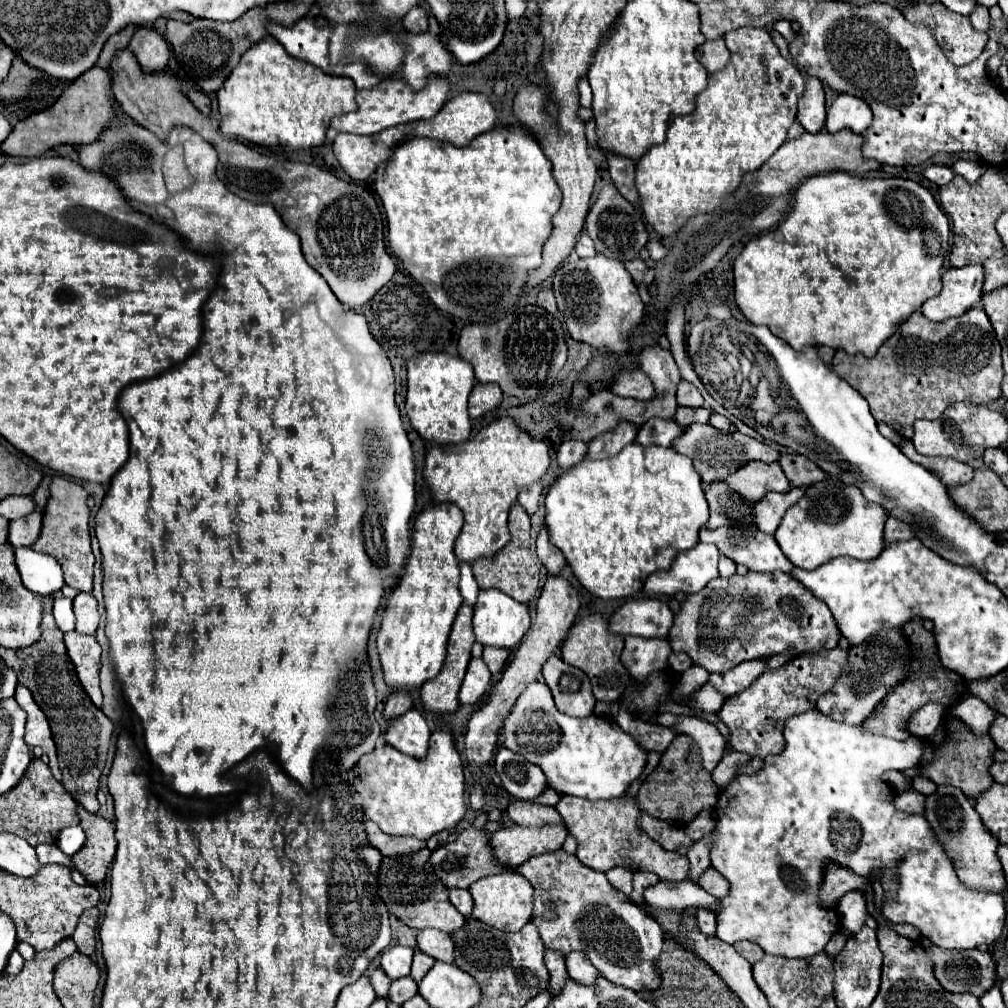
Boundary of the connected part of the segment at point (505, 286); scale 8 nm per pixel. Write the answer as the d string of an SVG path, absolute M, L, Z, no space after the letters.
M495 127L493 131L477 135L477 139L473 139L473 143L469 143L467 147L455 147L451 143L443 143L443 141L435 141L435 139L411 137L395 149L395 153L391 155L389 161L379 165L379 169L377 169L377 195L381 197L381 203L383 203L383 209L387 215L387 227L389 227L387 239L389 239L391 253L403 261L403 267L409 271L409 275L417 283L423 285L423 289L427 291L431 301L441 311L445 311L453 317L459 317L463 321L471 321L471 323L483 323L491 317L499 319L519 301L523 287L527 283L529 271L533 271L541 265L541 249L543 249L543 243L549 239L551 229L553 229L551 219L561 207L561 189L551 175L551 163L547 161L541 147L537 147L537 141L533 139L533 135L529 135L521 127Z

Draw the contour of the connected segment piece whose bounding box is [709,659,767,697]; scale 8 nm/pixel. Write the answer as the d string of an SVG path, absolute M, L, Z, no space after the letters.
M767 659L739 663L737 667L733 667L733 671L711 673L709 683L713 683L725 697L731 697L731 695L743 691L745 687L749 687L765 671L765 665L767 665Z

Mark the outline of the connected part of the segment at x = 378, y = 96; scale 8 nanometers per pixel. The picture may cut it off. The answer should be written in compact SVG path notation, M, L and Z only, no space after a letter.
M429 79L425 89L419 93L413 93L411 87L405 81L383 81L371 91L357 91L357 105L359 109L347 115L339 115L331 119L331 127L339 133L357 133L357 135L373 135L379 133L387 127L401 125L407 121L419 121L419 119L429 119L437 115L437 111L445 105L447 101L447 91L449 83L447 79Z

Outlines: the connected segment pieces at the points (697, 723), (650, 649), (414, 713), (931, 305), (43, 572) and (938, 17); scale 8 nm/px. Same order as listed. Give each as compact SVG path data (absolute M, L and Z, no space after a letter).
M681 717L675 729L677 733L689 735L697 743L703 755L703 767L712 773L724 755L725 739L719 729L697 717Z
M627 636L621 663L635 679L645 679L645 675L651 675L654 671L667 671L669 655L671 645L667 639Z
M409 709L401 719L393 719L393 723L385 727L383 737L389 745L407 755L425 757L431 729L417 709Z
M979 265L951 267L941 273L943 289L933 299L927 299L921 313L931 321L945 321L951 317L961 317L965 311L981 303L981 283L983 269Z
M29 547L15 549L15 565L23 579L23 585L39 595L51 595L59 591L63 583L63 571L57 559L45 553L37 553Z
M909 3L905 9L903 9L903 15L907 21L911 23L921 23L921 25L929 25L929 31L933 33L933 37L937 39L937 43L941 45L945 57L961 67L961 65L967 65L971 63L973 59L977 59L981 55L981 51L985 49L987 45L987 33L979 33L973 29L973 25L969 23L969 17L963 17L959 13L953 13L949 11L943 3L933 3L933 5L927 5L927 3Z

